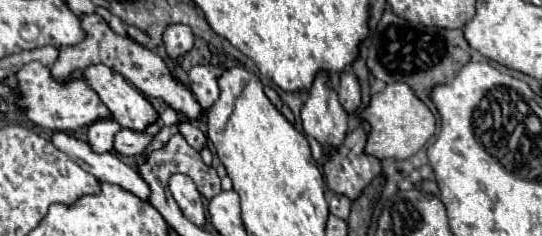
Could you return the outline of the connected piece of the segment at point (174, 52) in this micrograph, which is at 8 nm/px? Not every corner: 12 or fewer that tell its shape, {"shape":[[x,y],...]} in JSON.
{"shape":[[171,25],[163,41],[171,59],[193,49],[189,25]]}

